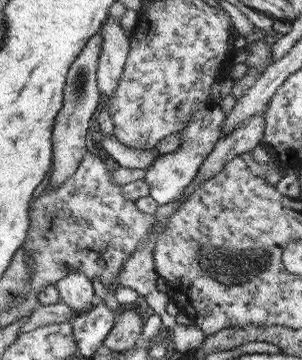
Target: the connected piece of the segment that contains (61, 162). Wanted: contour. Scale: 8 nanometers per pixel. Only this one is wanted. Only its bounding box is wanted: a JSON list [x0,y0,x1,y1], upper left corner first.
[47,30,103,190]

